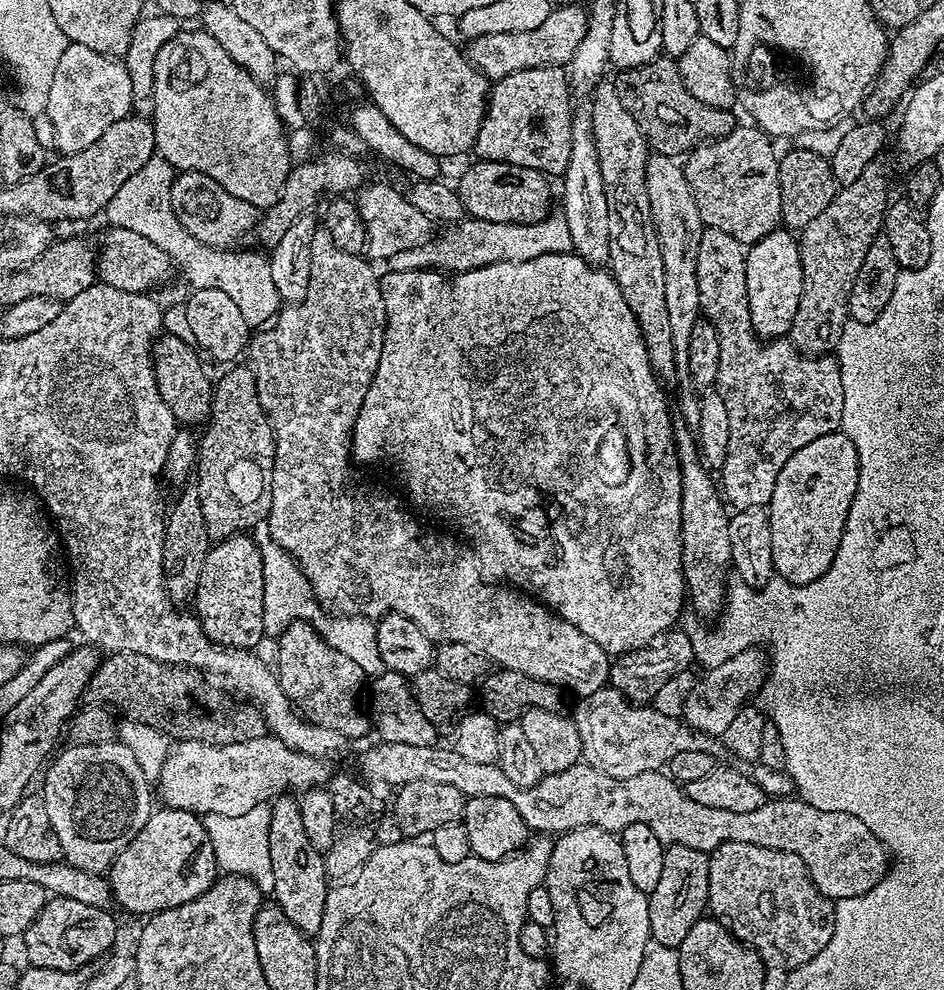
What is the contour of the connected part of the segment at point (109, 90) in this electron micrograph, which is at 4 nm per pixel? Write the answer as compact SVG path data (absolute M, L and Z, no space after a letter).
M68 43L62 50L62 59L54 69L54 79L50 86L50 98L46 102L46 120L52 123L52 140L57 153L69 156L86 150L114 122L126 118L132 108L132 76L128 73L125 61L104 56L90 46Z

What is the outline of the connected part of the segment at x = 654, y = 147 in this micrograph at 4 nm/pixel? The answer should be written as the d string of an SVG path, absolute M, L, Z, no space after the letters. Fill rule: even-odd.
M661 54L641 68L626 68L615 74L618 98L622 106L630 110L634 122L638 122L653 153L680 158L699 144L730 134L738 126L735 111L706 106L706 102L698 102L698 98L682 86L682 74L671 56Z

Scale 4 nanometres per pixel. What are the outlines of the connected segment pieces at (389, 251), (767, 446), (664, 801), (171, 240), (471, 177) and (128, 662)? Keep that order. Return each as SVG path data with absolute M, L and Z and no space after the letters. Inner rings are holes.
M368 182L359 189L355 202L366 226L368 239L366 252L373 261L386 262L394 254L402 254L402 250L417 248L419 244L426 244L433 239L433 221L428 220L426 214L422 214L422 210L410 206L408 197L403 191L399 192L388 184Z
M705 227L702 234L702 242L698 246L698 294L700 295L700 310L703 319L708 320L718 330L718 338L722 342L722 362L718 362L718 378L714 388L720 393L722 402L726 402L726 414L730 417L730 450L724 463L724 467L719 469L718 480L722 485L722 495L733 509L742 508L763 508L770 502L774 494L774 482L778 482L778 470L786 466L786 458L794 454L794 450L802 450L802 446L807 446L809 442L814 442L814 438L822 438L822 434L840 431L842 422L842 370L835 355L807 356L804 352L799 352L793 346L791 339L781 338L779 340L763 341L756 335L754 326L750 322L750 302L746 294L746 258L748 253L745 245L738 242L738 238L730 238L717 228Z
M376 742L373 748L364 752L360 760L360 768L365 772L365 777L370 776L377 785L409 784L422 780L424 782L442 782L445 786L454 786L464 797L470 796L497 796L514 802L514 810L522 814L522 822L536 834L563 834L575 828L586 826L598 826L607 832L619 833L626 826L634 826L634 822L642 822L658 834L658 838L665 845L681 844L690 846L694 850L702 850L711 854L715 848L726 842L750 842L754 846L782 850L790 854L798 854L818 890L829 900L835 902L865 896L865 894L886 875L890 867L890 853L884 843L854 814L845 812L831 812L830 810L818 810L818 806L810 806L799 798L776 798L758 806L758 810L750 810L747 814L734 814L734 810L717 810L715 806L702 806L702 802L696 802L688 796L687 791L677 781L673 780L667 771L647 772L646 774L634 774L634 778L612 778L606 773L600 772L587 762L578 762L561 772L549 772L540 781L529 788L519 788L506 778L499 764L493 762L469 762L462 758L455 747L440 748L439 743L430 746L406 746L406 742Z
M154 154L126 182L122 182L118 194L110 198L106 209L108 224L113 228L134 230L134 234L142 234L142 238L150 238L158 250L166 250L168 259L177 269L188 275L193 289L217 288L230 294L231 300L238 306L242 318L246 318L249 326L264 326L279 313L282 307L280 295L274 290L274 278L270 278L268 256L260 252L236 252L240 250L213 250L207 248L198 238L194 238L176 221L172 208L160 208L160 200L170 200L172 188L156 188L156 184L164 184L164 180L174 179L174 169L163 156ZM144 180L152 180L152 188L144 188ZM152 200L156 200L156 208L152 208Z
M477 159L475 163L465 170L458 183L460 201L471 219L503 224L534 224L553 211L553 181L545 173L530 170L530 166L514 166L510 162Z
M113 652L101 659L96 673L90 678L88 689L84 691L84 700L109 705L121 713L124 711L123 715L127 719L146 722L146 726L154 726L154 730L176 740L194 739L206 740L209 744L233 744L246 742L265 731L264 717L260 715L259 707L249 706L244 702L219 704L216 700L208 701L204 697L204 688L200 685L199 678L201 679L193 669L181 668L175 664L163 664L154 658L148 658L146 654Z

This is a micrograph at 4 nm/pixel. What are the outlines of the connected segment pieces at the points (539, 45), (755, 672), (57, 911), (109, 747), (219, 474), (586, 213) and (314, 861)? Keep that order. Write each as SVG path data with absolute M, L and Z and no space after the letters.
M576 4L553 7L550 18L540 23L535 30L518 30L518 34L488 34L477 40L467 41L468 60L489 81L495 82L518 70L527 68L555 68L571 65L578 46L588 37L588 12Z
M759 647L742 650L742 654L736 654L722 666L714 666L707 669L697 679L694 690L690 692L690 698L686 698L684 715L682 719L694 730L702 730L702 734L722 738L734 714L738 714L740 708L749 703L752 695L759 693L764 686L764 680L768 677L770 657L767 651Z
M52 896L24 931L22 943L28 955L27 963L34 968L49 968L63 972L77 971L79 964L88 964L99 952L107 953L116 940L116 920L107 908L88 906L74 898Z
M78 744L67 745L51 757L46 771L43 773L44 789L42 795L46 802L46 814L50 814L50 824L54 826L54 834L58 834L60 855L70 866L87 872L107 873L114 858L133 840L146 826L152 817L154 803L153 785L146 778L142 766L138 766L138 758L134 758L134 750L124 744Z
M243 367L230 369L221 380L217 379L215 381L212 390L212 410L206 421L206 427L203 429L203 431L205 430L204 437L198 440L196 450L194 476L197 476L197 478L195 477L194 483L198 490L198 498L202 498L202 518L206 518L206 530L213 541L225 540L228 536L239 536L252 530L248 528L256 528L259 524L261 527L268 519L268 511L272 501L272 475L274 474L274 462L276 461L276 436L272 432L272 421L269 420L268 413L265 412L260 401L260 387L256 384L256 375L252 373L251 367Z
M587 103L575 105L572 113L572 149L570 166L562 177L564 183L564 209L562 215L570 230L570 242L575 255L587 264L604 266L610 261L610 222L612 211L606 202L606 186L602 182L602 166L598 166L598 150L594 146L592 109Z
M283 794L271 801L272 813L266 827L266 847L272 867L272 891L275 903L280 905L282 914L298 926L298 930L309 934L319 932L322 914L326 910L326 898L330 887L330 877L325 853L314 850L310 837L306 834L300 802L295 795Z

